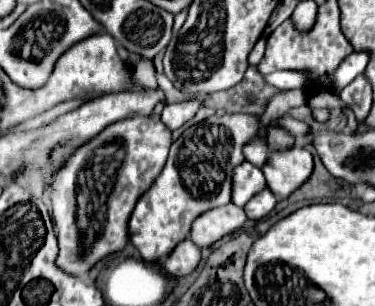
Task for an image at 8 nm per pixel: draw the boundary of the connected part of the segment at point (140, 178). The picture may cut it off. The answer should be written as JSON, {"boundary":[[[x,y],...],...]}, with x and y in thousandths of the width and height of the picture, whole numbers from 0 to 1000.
{"boundary":[[[371,379],[285,412],[173,529],[136,588],[141,719],[157,784],[152,876],[173,882],[173,895],[227,902],[264,850],[339,804],[344,699],[355,699],[365,647],[429,569],[451,477],[456,431],[445,412],[429,392]]]}

